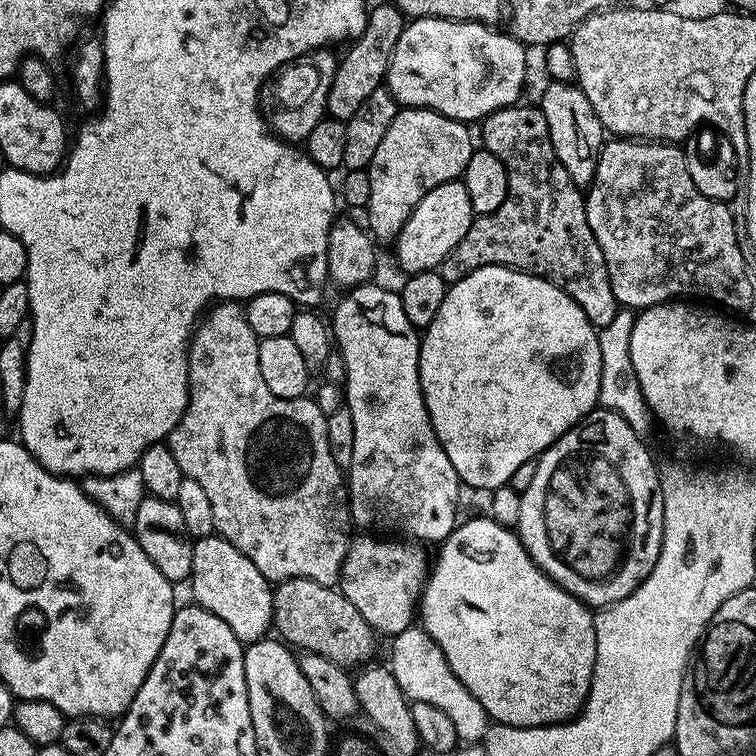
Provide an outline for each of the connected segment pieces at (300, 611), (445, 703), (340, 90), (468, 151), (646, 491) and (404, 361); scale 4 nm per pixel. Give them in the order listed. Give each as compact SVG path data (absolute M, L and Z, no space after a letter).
M301 576L279 581L272 594L272 622L275 631L280 631L281 641L300 650L322 654L322 658L330 658L330 662L338 662L349 670L367 665L375 657L372 655L376 652L377 633L372 631L366 618L354 610L354 602L347 600L339 587L327 588Z
M413 626L402 630L391 637L392 661L390 667L394 674L394 682L402 690L402 694L409 701L421 700L430 702L442 710L446 710L447 716L454 722L454 730L458 730L458 738L461 742L480 742L488 735L490 717L488 711L458 682L454 670L450 670L450 662L446 662L446 654L442 654L442 646L430 638L423 627Z
M390 2L376 4L370 8L366 18L366 26L360 29L360 35L351 41L345 56L339 57L334 74L334 82L330 82L328 91L327 115L333 120L347 122L362 102L374 94L385 83L388 75L388 63L394 54L394 46L398 46L398 38L406 23L404 13Z
M401 107L397 111L394 122L390 122L390 130L386 130L367 167L370 198L366 227L377 241L395 241L414 206L418 206L434 186L463 177L474 151L468 128L465 121L443 116L429 108Z
M593 410L577 422L569 432L562 434L554 441L545 452L540 453L536 460L534 479L530 486L522 494L522 518L518 525L518 535L524 548L530 554L530 558L542 569L550 579L560 588L565 588L570 594L574 594L583 604L587 604L593 610L607 608L609 604L616 604L622 598L626 598L654 570L654 562L658 562L658 554L662 550L662 538L664 537L664 503L662 502L662 490L660 489L661 473L656 472L656 464L648 453L648 448L643 444L641 433L633 430L617 412L607 410Z
M369 282L349 289L341 296L333 316L330 316L330 327L348 371L346 406L353 416L354 450L346 483L355 527L379 530L384 534L403 534L417 542L442 542L458 523L456 503L460 500L462 485L454 466L450 466L450 458L446 458L444 445L434 434L430 414L424 405L418 330L406 317L399 293L393 289L390 291L376 282Z

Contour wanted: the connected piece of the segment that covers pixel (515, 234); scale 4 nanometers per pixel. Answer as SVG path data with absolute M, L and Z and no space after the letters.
M517 102L500 108L485 116L483 147L494 154L506 166L508 193L506 202L485 216L476 216L470 230L466 230L466 238L442 258L438 269L445 284L457 284L462 278L474 274L474 270L486 266L502 266L517 268L519 272L528 272L532 276L541 276L546 282L558 286L586 314L592 327L599 330L614 322L618 305L614 298L614 290L610 286L610 274L606 270L606 258L602 254L602 246L594 238L590 230L590 222L584 209L585 193L581 185L575 184L566 174L566 166L558 162L558 154L554 154L554 146L550 142L550 126L546 126L546 114L538 106L532 108L525 102Z

